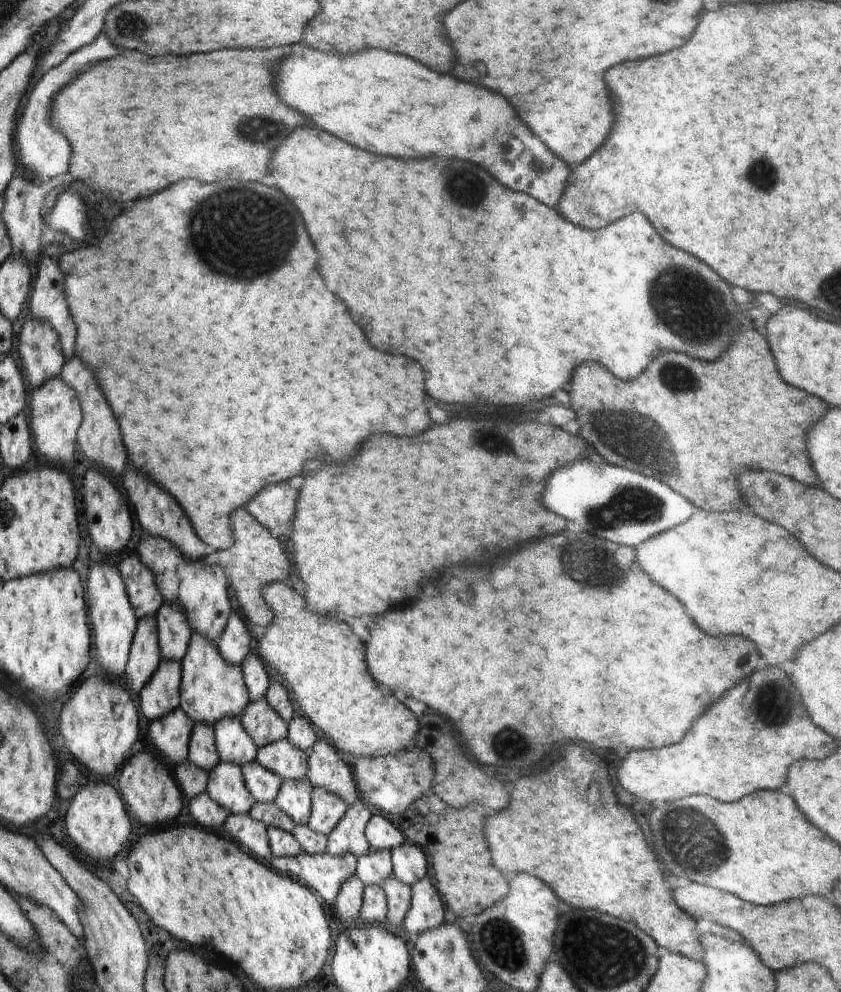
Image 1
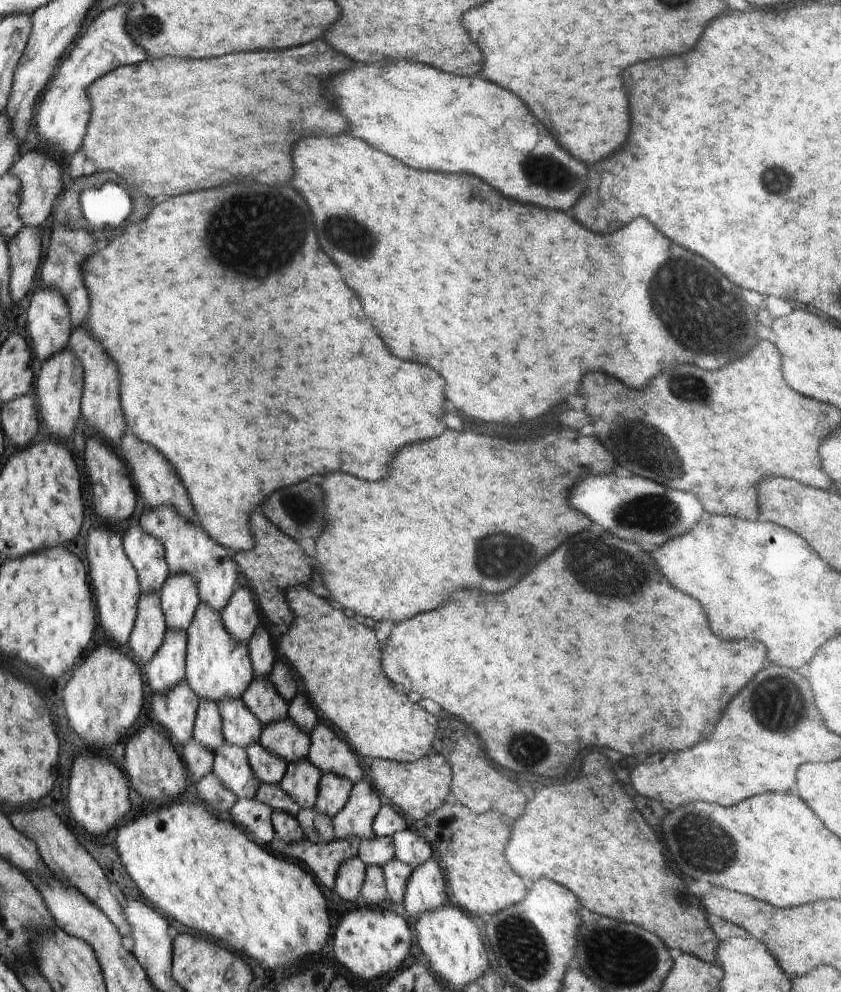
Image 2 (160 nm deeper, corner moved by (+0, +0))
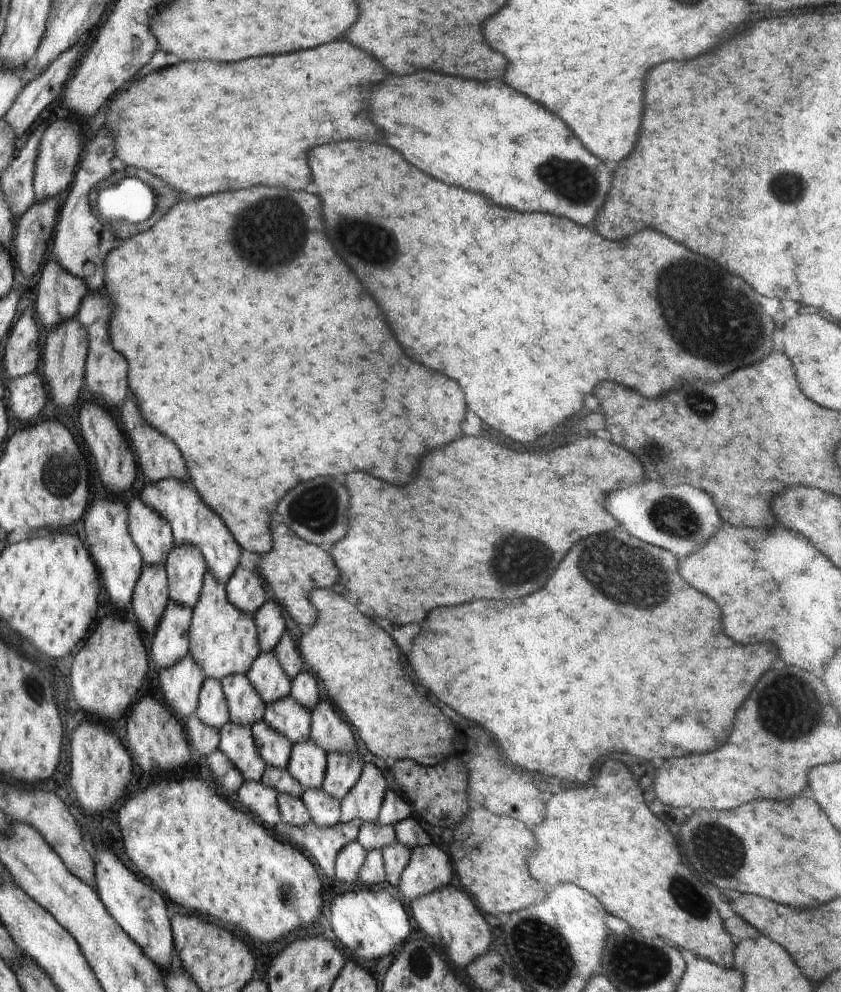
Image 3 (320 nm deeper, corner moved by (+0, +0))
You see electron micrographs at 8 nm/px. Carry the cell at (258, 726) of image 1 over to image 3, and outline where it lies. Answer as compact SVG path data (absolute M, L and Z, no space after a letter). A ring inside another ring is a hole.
M275 648L272 651L260 652L246 675L264 698L266 706L291 694L291 678L284 672Z

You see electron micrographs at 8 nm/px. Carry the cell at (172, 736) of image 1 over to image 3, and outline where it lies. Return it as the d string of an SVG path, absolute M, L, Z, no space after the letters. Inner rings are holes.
M188 652L173 665L158 671L165 701L187 722L191 712L197 710L199 692L205 681L203 668Z

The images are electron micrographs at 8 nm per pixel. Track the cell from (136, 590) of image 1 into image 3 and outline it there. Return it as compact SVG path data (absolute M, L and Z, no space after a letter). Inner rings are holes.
M139 497L133 498L129 502L129 530L132 534L133 541L136 546L141 550L146 565L164 565L167 559L167 554L172 550L175 545L173 541L173 532L170 523L154 509L147 507L147 504Z

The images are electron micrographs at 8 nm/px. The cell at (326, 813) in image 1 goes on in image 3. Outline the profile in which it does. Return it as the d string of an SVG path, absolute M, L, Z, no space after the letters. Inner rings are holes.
M329 752L327 754L326 774L321 789L329 797L341 801L345 794L358 782L364 760L357 752L350 753Z

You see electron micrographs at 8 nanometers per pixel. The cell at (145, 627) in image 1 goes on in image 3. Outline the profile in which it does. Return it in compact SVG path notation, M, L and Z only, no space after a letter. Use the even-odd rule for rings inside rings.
M143 565L142 576L131 598L132 610L146 633L153 636L169 598L165 565Z

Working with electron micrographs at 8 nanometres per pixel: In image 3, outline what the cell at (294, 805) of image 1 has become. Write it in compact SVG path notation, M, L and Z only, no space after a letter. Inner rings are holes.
M310 738L292 744L286 767L304 789L321 788L327 769L327 752Z

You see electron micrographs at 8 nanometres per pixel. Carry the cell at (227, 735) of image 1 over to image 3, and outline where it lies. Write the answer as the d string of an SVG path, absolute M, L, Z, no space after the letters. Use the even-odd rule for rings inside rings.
M235 674L221 680L228 703L229 720L243 725L266 719L266 704L246 674Z

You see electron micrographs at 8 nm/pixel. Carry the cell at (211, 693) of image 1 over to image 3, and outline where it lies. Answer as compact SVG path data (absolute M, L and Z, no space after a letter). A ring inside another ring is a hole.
M206 573L203 587L194 606L189 630L189 653L200 665L206 677L222 680L235 674L246 674L261 652L255 618L236 608L226 594L225 586L212 574Z

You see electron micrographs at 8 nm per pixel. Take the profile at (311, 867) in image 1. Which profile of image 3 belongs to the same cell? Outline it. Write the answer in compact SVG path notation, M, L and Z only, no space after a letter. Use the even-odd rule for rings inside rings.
M353 818L345 823L321 827L312 821L296 826L279 821L274 829L286 841L308 851L326 877L334 879L336 857L346 843L357 840L361 823L359 818Z

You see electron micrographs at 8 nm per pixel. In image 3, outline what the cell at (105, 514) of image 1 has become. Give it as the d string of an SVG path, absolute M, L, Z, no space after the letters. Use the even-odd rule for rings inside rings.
M88 398L88 404L80 408L80 426L84 434L85 444L88 444L90 452L94 454L97 468L100 470L100 480L106 490L110 490L112 496L117 496L118 492L128 490L130 484L136 478L136 464L134 464L134 454L130 452L120 428L116 426L114 418L106 412L102 404L96 404Z

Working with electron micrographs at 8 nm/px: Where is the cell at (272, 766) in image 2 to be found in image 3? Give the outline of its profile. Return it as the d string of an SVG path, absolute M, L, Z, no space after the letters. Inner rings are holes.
M266 719L253 722L251 724L251 729L253 730L254 746L256 746L258 754L267 764L266 767L286 767L289 761L289 756L291 755L291 742L274 727L271 727Z

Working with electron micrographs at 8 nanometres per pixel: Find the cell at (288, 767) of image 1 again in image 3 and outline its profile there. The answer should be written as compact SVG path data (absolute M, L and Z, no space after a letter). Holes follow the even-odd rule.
M291 694L267 704L266 721L282 733L291 744L309 739L311 712L305 706L296 703Z

